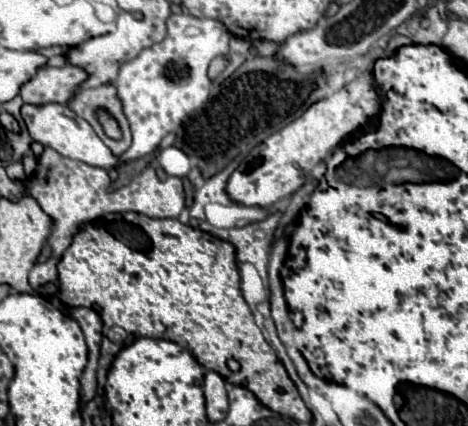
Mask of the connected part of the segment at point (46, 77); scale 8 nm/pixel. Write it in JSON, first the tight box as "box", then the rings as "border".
{"box":[20,66,86,104],"border":[[[62,66],[62,68],[40,68],[28,82],[22,84],[20,96],[28,104],[46,104],[58,102],[66,104],[72,96],[76,86],[86,78],[86,72],[76,66]]]}

